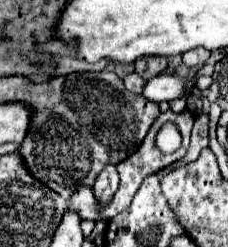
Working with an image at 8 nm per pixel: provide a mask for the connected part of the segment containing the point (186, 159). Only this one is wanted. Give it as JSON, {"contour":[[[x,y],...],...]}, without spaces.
{"contour":[[[208,117],[208,119],[198,119],[198,121],[194,121],[194,129],[191,131],[188,153],[186,153],[180,161],[172,163],[172,165],[168,167],[170,171],[176,169],[176,167],[182,167],[182,165],[186,165],[186,163],[192,163],[192,161],[198,159],[200,151],[202,151],[204,147],[208,147],[208,143],[210,143],[208,127],[210,127],[210,117]]]}

